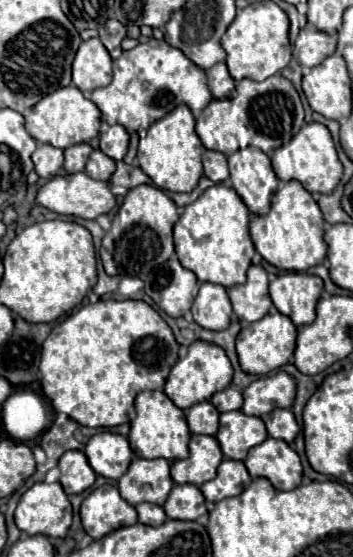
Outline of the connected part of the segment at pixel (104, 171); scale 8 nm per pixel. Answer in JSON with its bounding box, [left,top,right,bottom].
[86,150,116,182]

